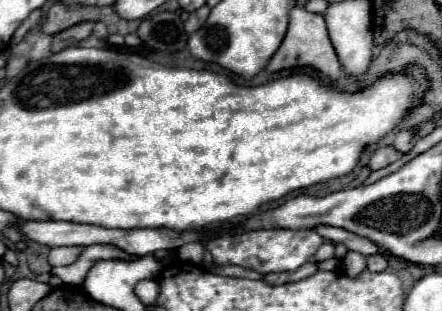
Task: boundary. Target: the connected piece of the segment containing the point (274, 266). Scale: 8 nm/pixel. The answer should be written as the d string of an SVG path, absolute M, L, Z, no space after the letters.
M267 228L267 230L251 230L251 232L235 232L235 234L221 234L221 238L207 240L207 250L213 256L213 262L223 264L237 264L243 268L257 270L261 274L269 272L285 272L297 270L301 264L309 262L317 248L323 244L323 238L313 230L287 230L287 228Z

